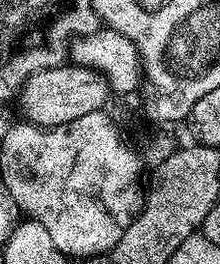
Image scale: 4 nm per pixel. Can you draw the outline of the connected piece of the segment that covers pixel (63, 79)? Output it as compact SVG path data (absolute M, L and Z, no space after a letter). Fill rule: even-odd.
M67 62L59 64L57 68L45 68L34 72L22 83L22 91L16 97L16 105L22 111L21 119L27 124L36 124L40 128L55 128L61 124L72 122L76 118L84 118L84 114L101 112L107 106L108 85L106 79L100 73L90 68L82 68L79 64Z

